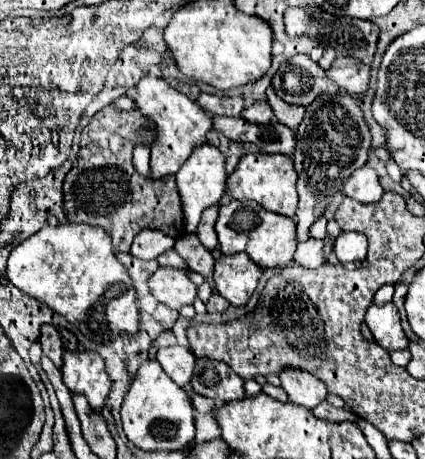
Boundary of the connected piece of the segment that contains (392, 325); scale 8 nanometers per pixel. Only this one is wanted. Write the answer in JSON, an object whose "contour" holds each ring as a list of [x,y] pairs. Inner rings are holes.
{"contour":[[[393,304],[369,306],[365,324],[369,326],[375,342],[381,344],[385,350],[405,350],[407,348],[409,340],[401,328],[397,306]]]}

